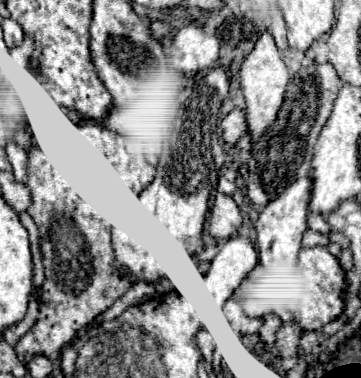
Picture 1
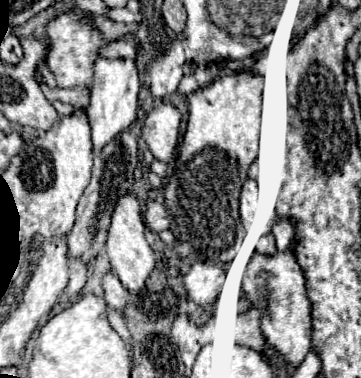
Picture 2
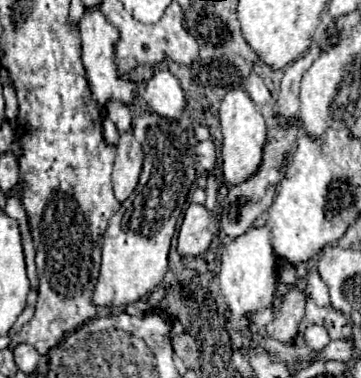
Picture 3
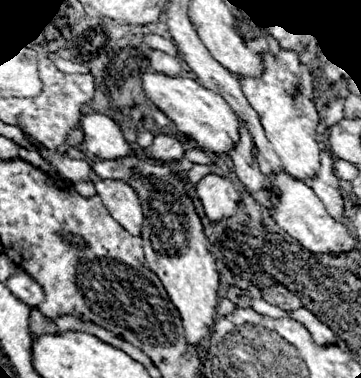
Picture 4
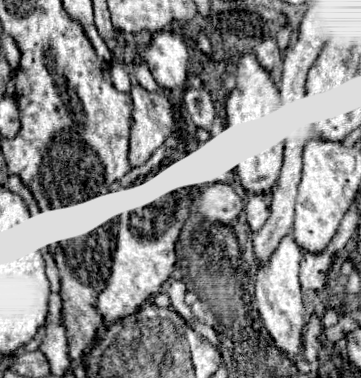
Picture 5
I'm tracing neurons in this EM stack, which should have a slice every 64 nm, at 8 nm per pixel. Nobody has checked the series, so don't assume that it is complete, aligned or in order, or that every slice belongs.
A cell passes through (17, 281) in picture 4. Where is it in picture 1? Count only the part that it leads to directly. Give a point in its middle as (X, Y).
(19, 197)

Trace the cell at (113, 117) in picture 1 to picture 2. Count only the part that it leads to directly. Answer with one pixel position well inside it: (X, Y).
(283, 229)

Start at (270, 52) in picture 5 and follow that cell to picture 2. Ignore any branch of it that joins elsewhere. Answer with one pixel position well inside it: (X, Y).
(115, 295)

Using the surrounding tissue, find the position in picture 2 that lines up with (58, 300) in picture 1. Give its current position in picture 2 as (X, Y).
(332, 61)

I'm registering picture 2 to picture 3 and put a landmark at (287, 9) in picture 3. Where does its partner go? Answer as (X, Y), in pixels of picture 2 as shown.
(69, 366)

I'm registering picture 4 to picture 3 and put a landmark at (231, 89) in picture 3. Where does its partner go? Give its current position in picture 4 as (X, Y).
(137, 73)

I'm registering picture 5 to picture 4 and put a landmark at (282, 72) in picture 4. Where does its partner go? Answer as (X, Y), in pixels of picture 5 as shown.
(353, 146)

